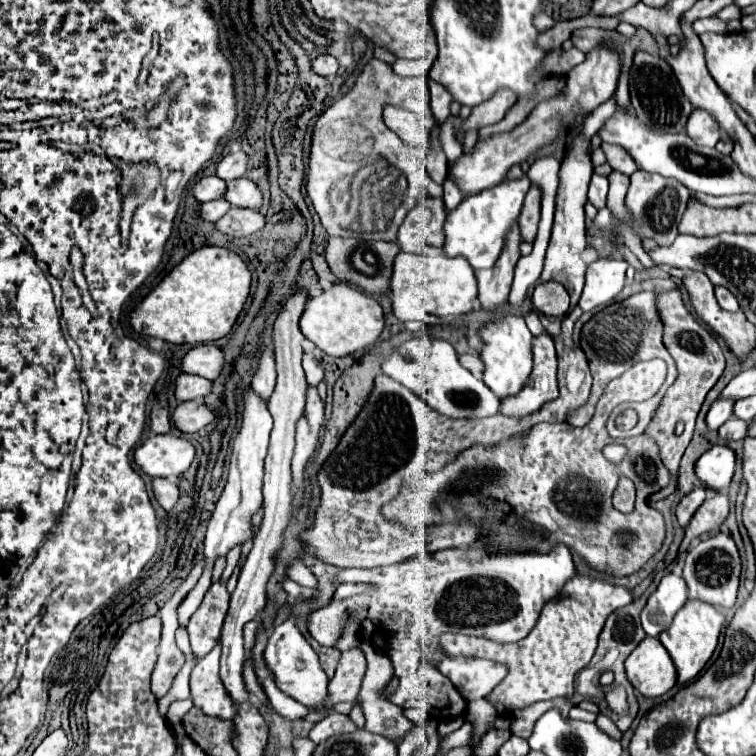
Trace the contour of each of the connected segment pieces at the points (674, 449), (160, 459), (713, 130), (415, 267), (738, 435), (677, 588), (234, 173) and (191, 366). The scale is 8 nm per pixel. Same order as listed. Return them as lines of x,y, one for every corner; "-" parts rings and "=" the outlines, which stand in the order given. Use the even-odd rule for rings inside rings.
672,289
672,291
666,291
666,293
660,293
656,297
656,309
660,313
660,319
664,323
664,347
668,349
668,353
672,355
674,363
676,363
676,369
678,369
678,377
674,381
674,385
670,385
670,389
666,391
664,399
660,401
656,413
652,415
652,421
648,423
646,427
646,435
658,445
660,449
660,459
662,463
668,467
670,475
672,475
672,481
658,493
654,493
650,499
652,501
658,501
658,499
666,499
668,495
672,495
678,487
678,467
680,467
680,459
692,439
692,433
694,433
694,421
696,421
696,415
704,403
704,397
706,393
714,387
714,383
720,379
722,371
724,371
724,353
720,349
720,345
716,343
714,335
704,329
692,315
690,311
686,309
686,305
682,303
682,297
680,297
680,291
678,289
-
682,419
686,429
680,437
676,437
672,433
676,421
=
150,435
134,451
134,463
150,477
163,477
178,481
190,467
196,451
194,445
174,435
=
694,109
692,115
688,117
688,137
694,139
698,145
708,145
714,147
720,139
720,127
716,119
704,111
704,109
=
428,249
424,255
398,253
390,277
390,301
392,313
400,321
426,321
430,315
448,317
472,311
472,301
478,295
474,271
464,257
448,259
442,249
=
728,419
720,429
718,429
718,435
722,439
728,439
728,441
740,441
744,439
748,433
748,423
746,421
740,421
740,419
=
674,573
664,575
658,589
648,597
648,603
642,611
642,627
646,635
658,637
664,629
668,629
676,611
686,601
686,581
=
234,151
220,159
220,163
216,167
216,177
224,179
224,181
238,179
246,173
246,163
248,163
248,157
242,151
=
206,343
206,345
196,345
186,353
180,369
182,373
214,379
222,371
222,365
224,365
224,355
220,347

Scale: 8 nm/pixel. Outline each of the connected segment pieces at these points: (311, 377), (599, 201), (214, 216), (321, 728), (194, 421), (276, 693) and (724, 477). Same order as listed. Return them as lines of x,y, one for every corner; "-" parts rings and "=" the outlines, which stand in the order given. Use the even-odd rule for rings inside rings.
304,354
302,367
304,371
306,371
306,381
308,381
310,385
318,385
318,383
324,379
324,365
322,365
318,359
314,359
312,354
=
592,175
590,181
590,191
588,191
588,201
594,203
596,209
602,209
606,203
606,193
608,193
608,179
602,175
=
224,199
208,201
208,203
202,203
202,205
200,205
200,217
202,217
204,221
216,223
228,209
230,209
230,205
228,205
228,201
224,201
=
330,713
328,717
324,717
322,721
318,721
310,733
308,739
314,743
320,743
332,735
340,735
340,733
348,733
348,731
356,731
354,723
350,721
350,717
346,715
338,715
338,713
=
202,399
178,403
178,407
174,409
174,415
172,415
174,427
188,435
200,431
202,427
210,425
212,421
214,421
214,413
204,405
=
268,675
268,679
262,681
262,685
264,685
264,691
270,699
272,709
278,715
282,715
286,719
296,719
296,717
304,717
308,713
308,709
304,705
300,705
298,701
292,701
292,697
284,697
280,693
280,689
276,689
276,685
272,685
272,675
=
714,445
696,461
694,473
708,489
726,493
734,475
734,465
736,465
734,451
728,447

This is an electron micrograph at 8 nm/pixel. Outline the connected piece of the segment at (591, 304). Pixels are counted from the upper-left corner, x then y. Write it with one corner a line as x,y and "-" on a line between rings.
598,259
586,267
586,285
580,297
580,307
590,311
606,301
612,301
624,287
628,263
624,259

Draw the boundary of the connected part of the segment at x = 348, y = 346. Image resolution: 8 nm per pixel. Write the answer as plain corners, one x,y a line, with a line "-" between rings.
334,283
328,291
310,297
300,317
302,335
310,339
318,349
334,357
344,357
354,351
372,347
380,337
382,329
384,329
384,313
378,301
358,289
352,289
352,285
348,283

